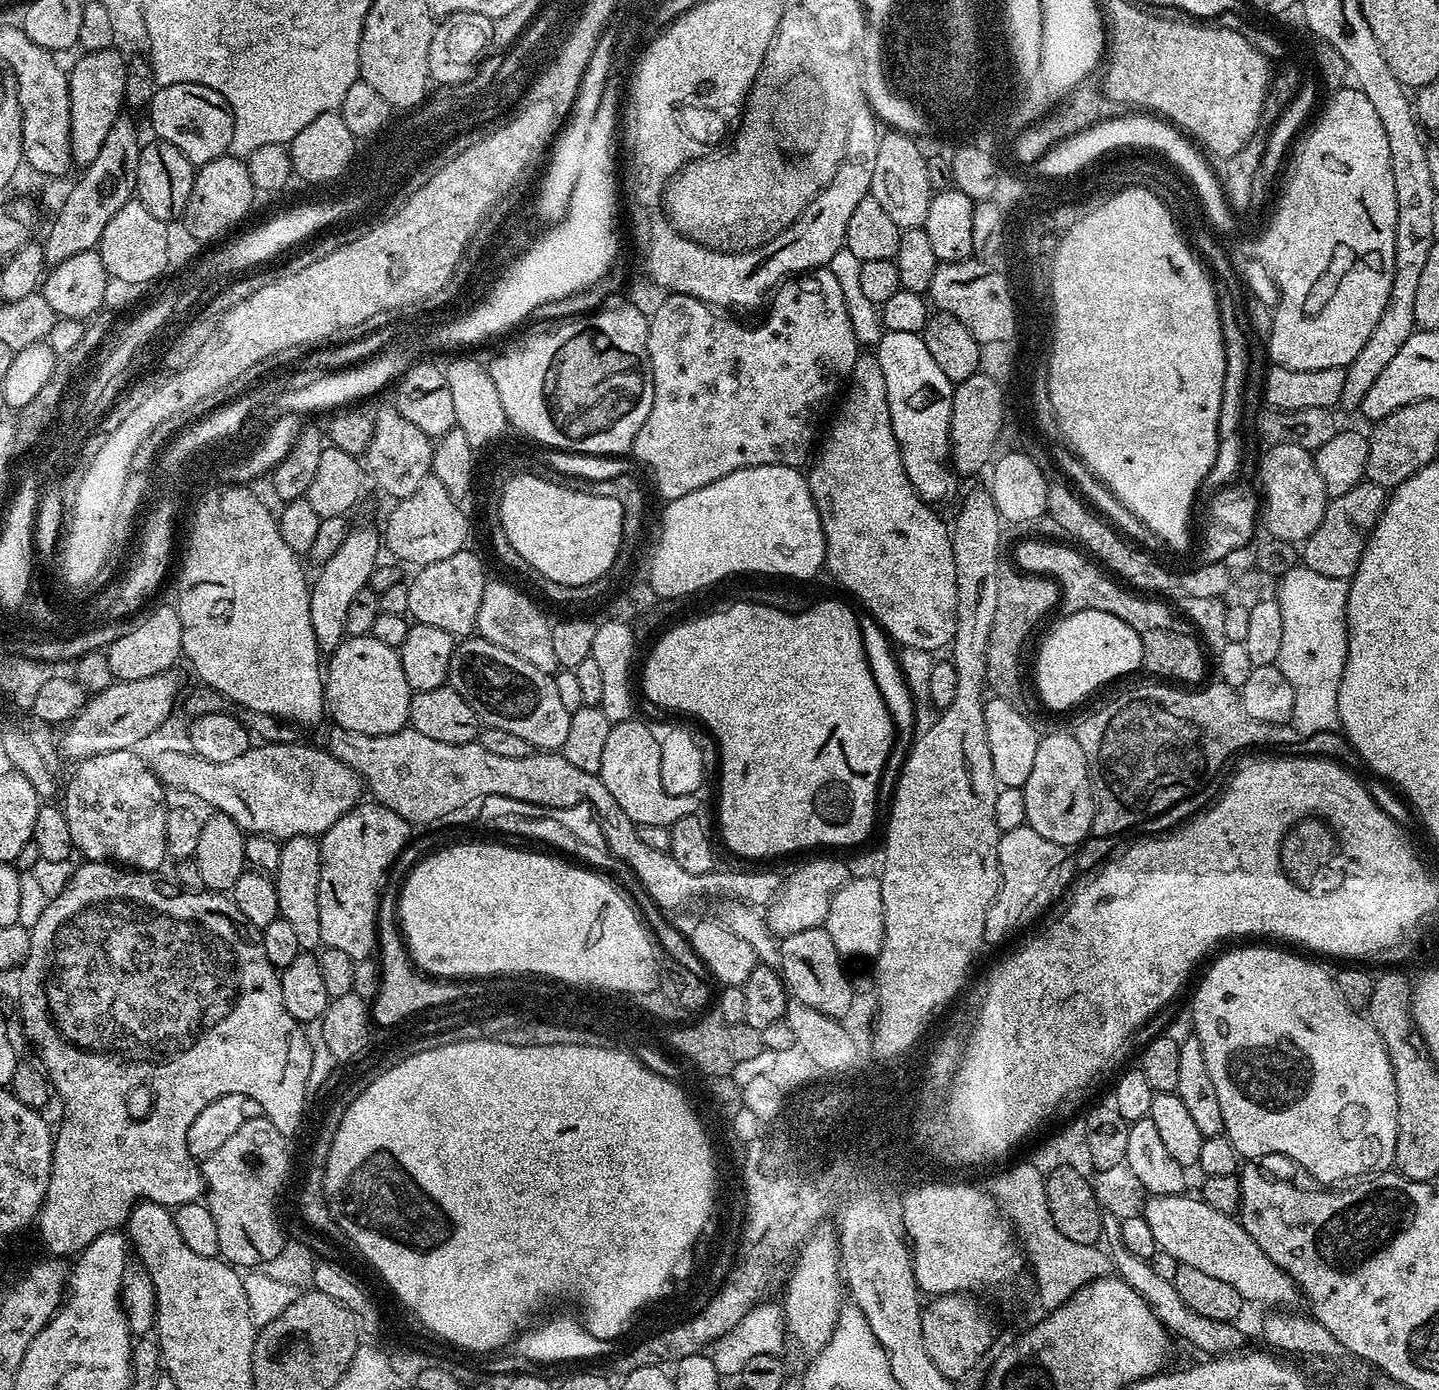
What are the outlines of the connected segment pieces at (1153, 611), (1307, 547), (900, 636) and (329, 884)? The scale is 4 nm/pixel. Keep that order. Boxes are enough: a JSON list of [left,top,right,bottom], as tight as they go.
[[1016,540,1181,634],[1303,478,1385,581],[807,354,956,653],[318,802,414,960]]

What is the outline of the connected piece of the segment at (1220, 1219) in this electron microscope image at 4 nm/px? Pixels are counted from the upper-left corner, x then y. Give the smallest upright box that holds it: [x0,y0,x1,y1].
[1142,1195,1298,1306]

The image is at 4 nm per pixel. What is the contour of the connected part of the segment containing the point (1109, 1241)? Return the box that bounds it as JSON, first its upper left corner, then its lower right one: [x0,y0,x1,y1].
[1100,1211,1245,1354]

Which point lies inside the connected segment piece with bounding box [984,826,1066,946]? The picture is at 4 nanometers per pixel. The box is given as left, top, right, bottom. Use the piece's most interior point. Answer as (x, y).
(1026, 859)

